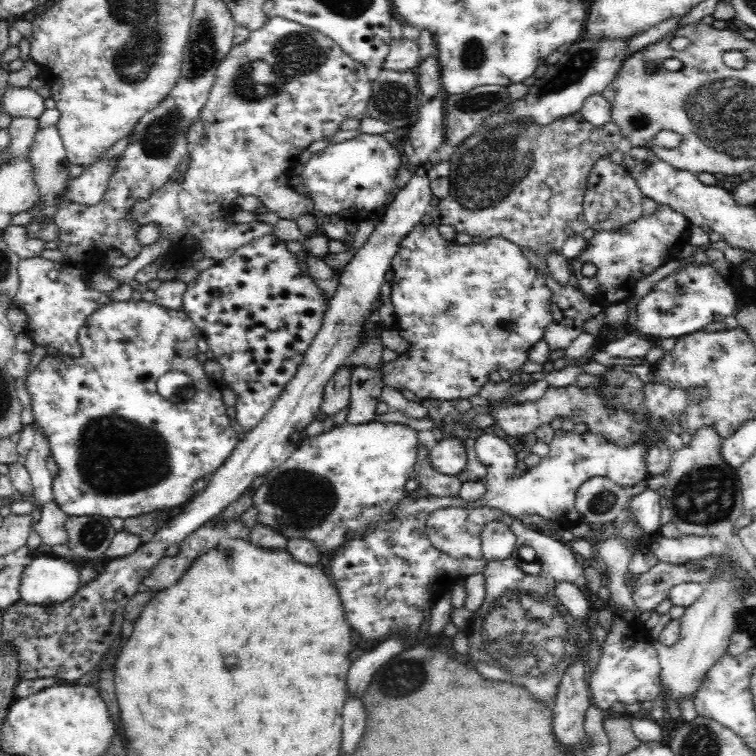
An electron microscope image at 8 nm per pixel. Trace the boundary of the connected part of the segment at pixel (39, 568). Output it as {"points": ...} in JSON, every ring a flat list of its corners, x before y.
{"points":[[38,556,24,567,19,593,26,604,48,606,68,600,81,586,79,571,62,557]]}

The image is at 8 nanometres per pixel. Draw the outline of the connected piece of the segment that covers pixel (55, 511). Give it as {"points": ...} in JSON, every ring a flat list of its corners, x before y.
{"points":[[52,500,41,508,42,518,32,529,41,537,41,542,49,547,54,545,70,545,66,532,66,518,68,516,60,509,60,506]]}

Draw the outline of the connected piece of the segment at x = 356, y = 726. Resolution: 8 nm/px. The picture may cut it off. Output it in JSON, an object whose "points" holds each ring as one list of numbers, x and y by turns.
{"points":[[348,698,344,704,344,724,342,724,342,752,352,754,362,738,366,724,366,712,360,698]]}

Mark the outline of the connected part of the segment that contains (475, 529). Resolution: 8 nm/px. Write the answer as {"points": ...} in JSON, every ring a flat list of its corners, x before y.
{"points":[[449,507,434,511,425,523,427,542,455,557,482,558,480,534,492,508]]}

